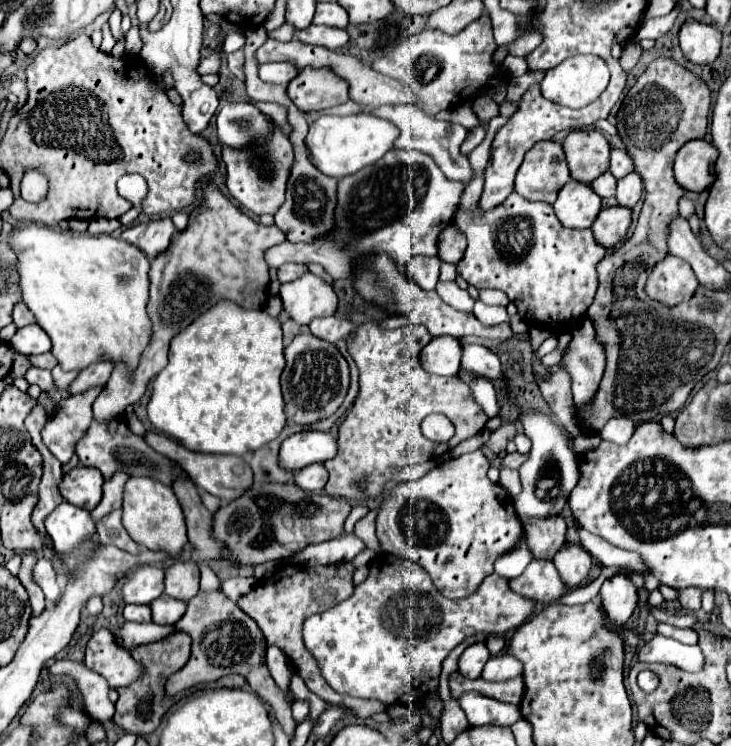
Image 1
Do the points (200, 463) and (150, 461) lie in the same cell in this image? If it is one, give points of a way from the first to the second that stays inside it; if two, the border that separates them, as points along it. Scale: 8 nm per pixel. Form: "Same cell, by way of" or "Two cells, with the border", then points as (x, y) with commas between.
Two cells, with the border (144, 437), (148, 446), (151, 446), (157, 453), (179, 463), (189, 474), (190, 480)

